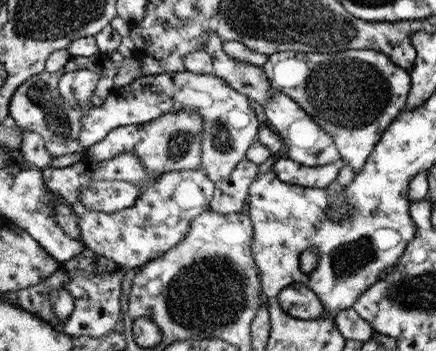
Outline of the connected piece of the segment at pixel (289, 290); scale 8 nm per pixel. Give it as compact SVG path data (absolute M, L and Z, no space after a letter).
M291 283L282 289L277 295L277 302L284 312L301 320L322 320L330 315L305 283Z

